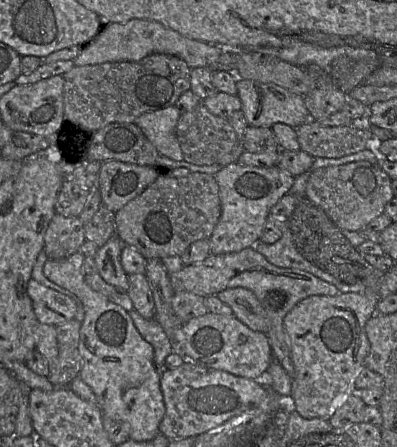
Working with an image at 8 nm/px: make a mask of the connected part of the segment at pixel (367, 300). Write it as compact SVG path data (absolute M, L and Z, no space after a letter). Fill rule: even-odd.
M381 287L378 292L365 291L363 294L315 295L300 301L285 316L283 324L294 365L291 396L295 411L302 417L306 419L328 419L343 405L349 395L356 392L355 380L365 368L364 360L370 350L365 326L372 316L378 314L377 304L380 299Z

